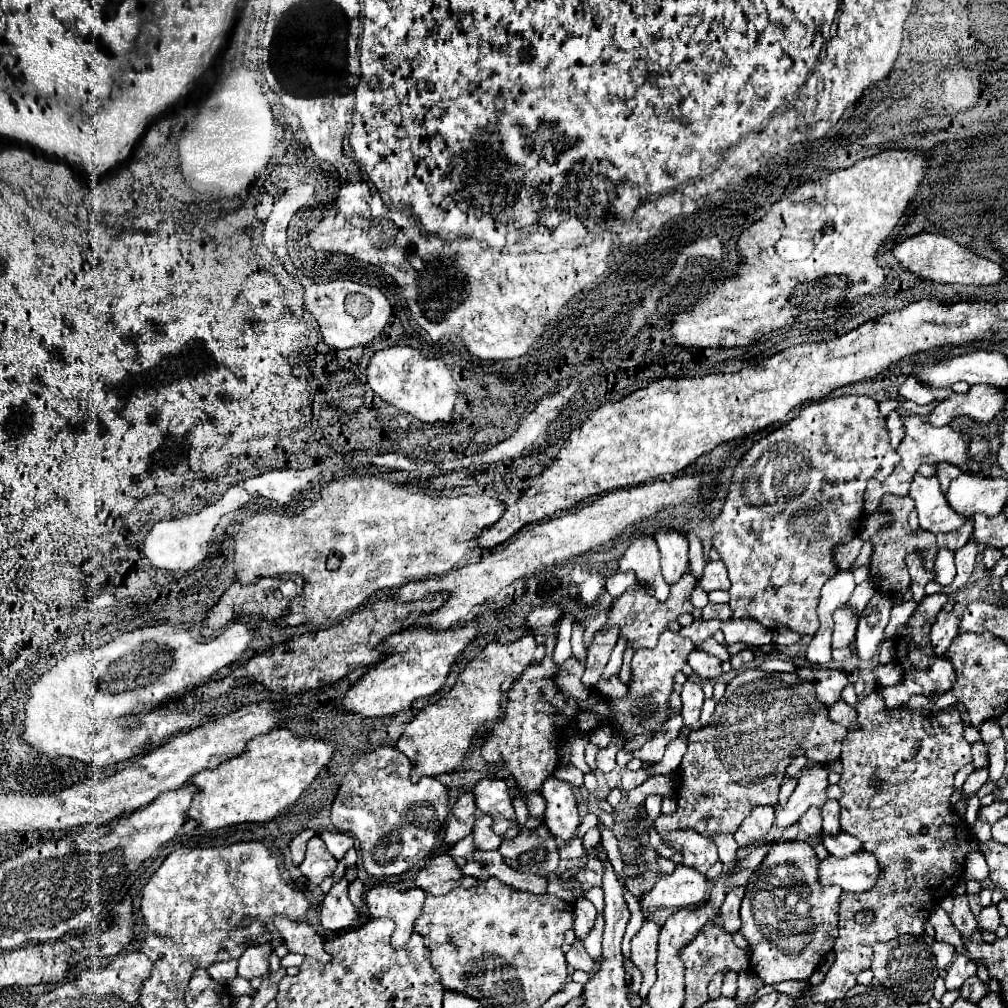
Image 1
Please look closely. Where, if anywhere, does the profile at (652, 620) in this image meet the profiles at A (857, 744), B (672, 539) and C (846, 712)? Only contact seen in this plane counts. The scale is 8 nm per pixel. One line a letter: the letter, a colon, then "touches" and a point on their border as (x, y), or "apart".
A: apart
B: touches (680, 579)
C: apart

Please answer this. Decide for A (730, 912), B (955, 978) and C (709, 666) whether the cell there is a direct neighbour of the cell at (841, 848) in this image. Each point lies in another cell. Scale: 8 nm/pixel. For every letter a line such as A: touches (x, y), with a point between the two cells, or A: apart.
A: apart
B: apart
C: apart

